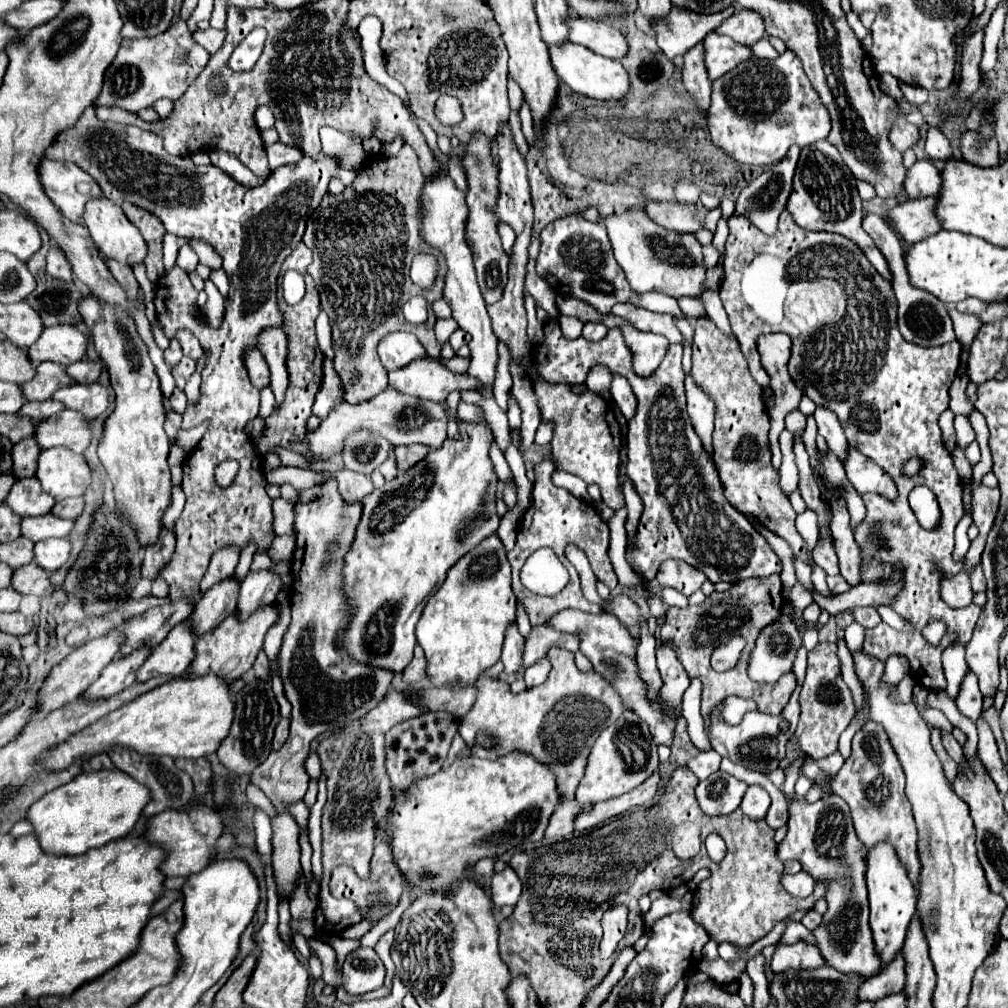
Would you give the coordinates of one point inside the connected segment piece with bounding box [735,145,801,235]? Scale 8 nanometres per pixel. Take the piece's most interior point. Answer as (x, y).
(762, 201)

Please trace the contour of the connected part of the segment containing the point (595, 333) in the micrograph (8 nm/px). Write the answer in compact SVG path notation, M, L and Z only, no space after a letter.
M585 323L583 327L583 337L587 341L601 341L607 335L607 327L603 323Z

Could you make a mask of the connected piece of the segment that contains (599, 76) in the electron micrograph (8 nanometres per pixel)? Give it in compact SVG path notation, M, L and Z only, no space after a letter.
M559 43L549 47L551 53L551 65L555 75L559 77L561 83L569 85L575 93L593 97L593 99L603 99L603 101L623 101L629 93L629 77L623 65L619 61L611 61L607 57L601 57L597 53L591 53L591 49L575 43Z

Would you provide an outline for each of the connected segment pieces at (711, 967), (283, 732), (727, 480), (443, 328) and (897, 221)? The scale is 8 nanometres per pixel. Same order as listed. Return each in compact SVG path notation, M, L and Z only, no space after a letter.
M715 959L715 961L701 963L701 969L703 969L703 973L707 973L715 983L727 985L727 983L733 983L733 981L739 979L739 975L741 975L743 969L745 969L745 961L747 961L747 959L729 963L729 961L723 961L723 959Z
M281 719L275 727L275 737L273 737L273 749L281 749L281 745L287 741L289 737L289 719Z
M706 315L694 320L693 369L695 385L715 401L715 431L713 431L713 461L719 469L719 477L725 489L727 501L745 515L753 515L769 531L783 537L795 557L805 557L805 543L795 529L795 517L791 503L779 487L779 475L771 465L769 451L769 415L763 405L763 389L749 373L747 359L739 349L737 337L725 335Z
M437 319L437 325L435 325L435 333L437 333L437 339L441 343L447 343L451 333L457 329L457 321L455 319Z
M935 197L905 201L905 203L891 207L885 219L901 235L901 239L907 245L913 245L941 231L941 223L935 217L935 203L937 203Z

